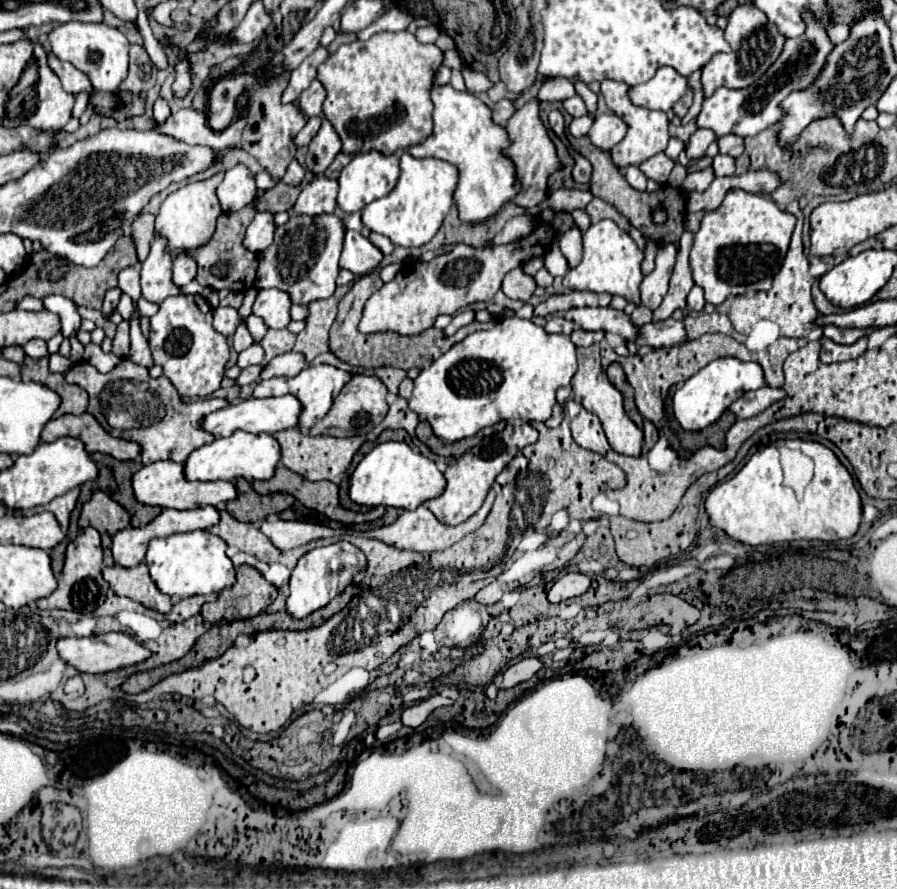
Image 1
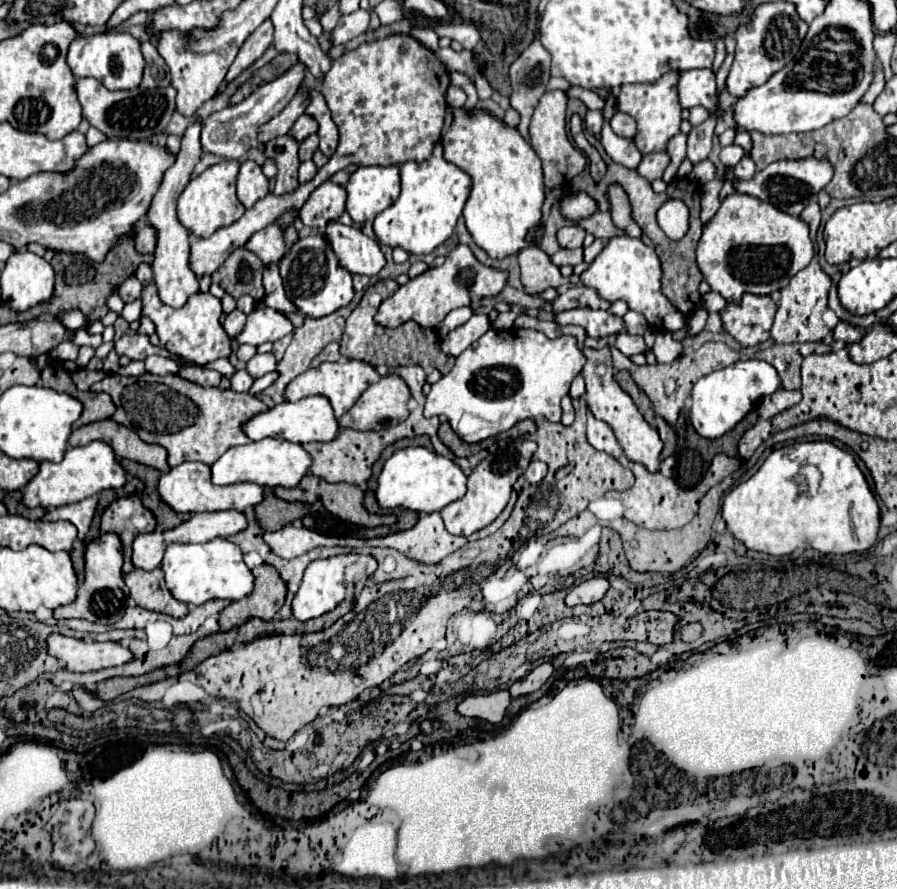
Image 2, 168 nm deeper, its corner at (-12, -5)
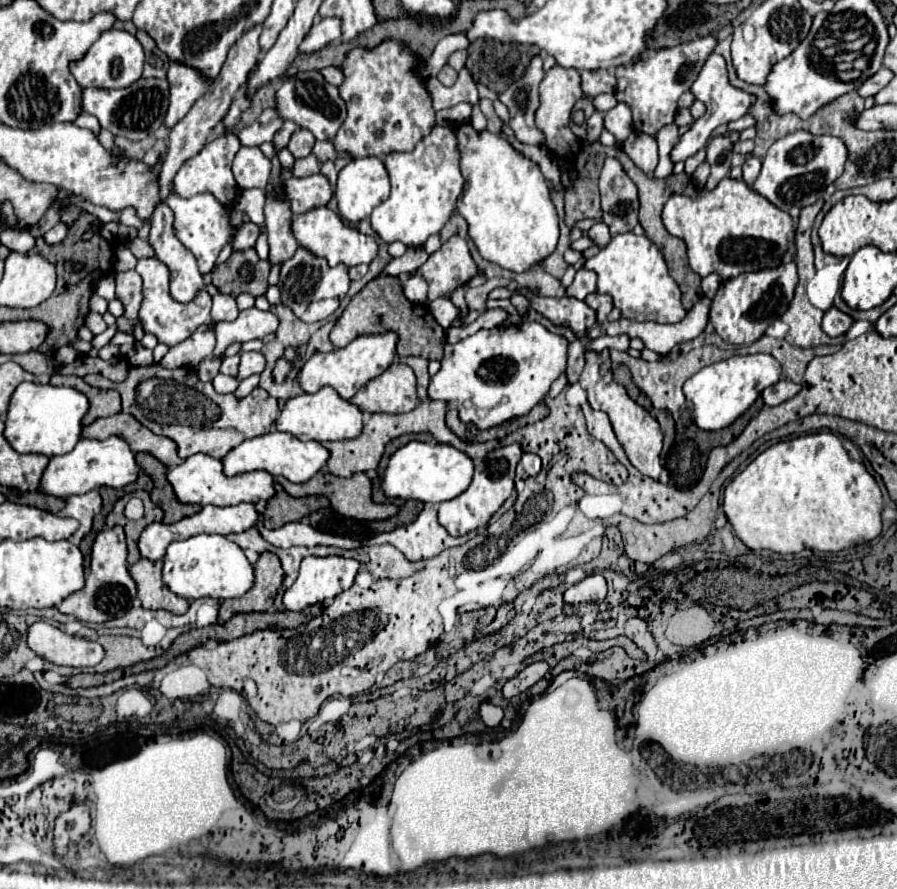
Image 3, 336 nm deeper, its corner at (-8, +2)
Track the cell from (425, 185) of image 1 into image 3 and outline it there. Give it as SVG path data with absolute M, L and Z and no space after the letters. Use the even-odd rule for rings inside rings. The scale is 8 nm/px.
M433 127L411 153L387 153L385 169L391 179L391 195L371 213L373 231L385 241L401 241L407 247L423 245L431 235L439 233L455 213L455 201L463 189L459 171L459 147L453 127Z

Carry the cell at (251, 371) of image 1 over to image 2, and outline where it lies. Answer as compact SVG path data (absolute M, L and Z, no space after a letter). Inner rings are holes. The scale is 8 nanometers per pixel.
M237 370L235 376L231 378L231 390L233 390L233 392L249 392L253 382L255 382L255 380L249 376L247 370Z

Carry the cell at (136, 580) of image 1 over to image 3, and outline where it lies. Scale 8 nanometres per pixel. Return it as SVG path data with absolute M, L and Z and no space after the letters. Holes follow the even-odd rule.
M141 557L135 565L129 567L131 577L137 583L137 597L141 599L145 609L165 609L171 613L187 613L187 599L171 593L161 581L163 561L149 561Z

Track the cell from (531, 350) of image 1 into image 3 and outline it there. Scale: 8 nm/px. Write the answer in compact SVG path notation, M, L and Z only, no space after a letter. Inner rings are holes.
M523 321L517 325L481 329L475 335L455 343L445 345L445 355L441 359L441 369L429 383L429 397L441 401L455 401L459 417L465 423L475 423L479 429L489 429L501 425L513 417L527 415L543 397L549 393L551 383L565 371L567 365L567 339L547 331L537 321Z

